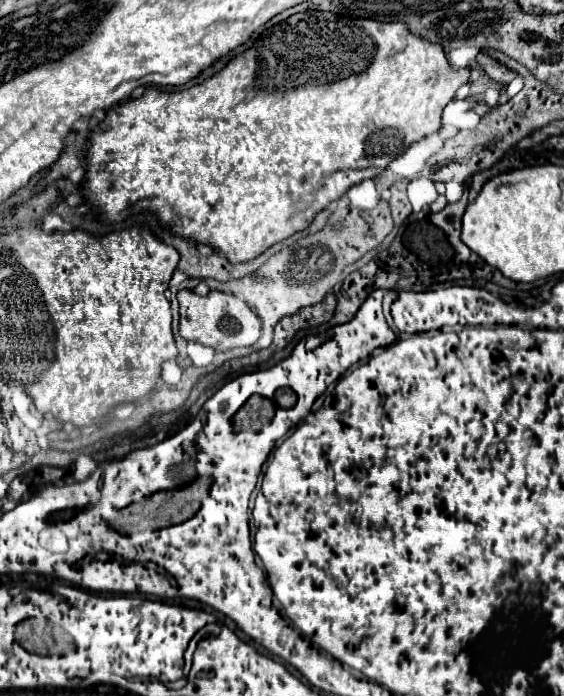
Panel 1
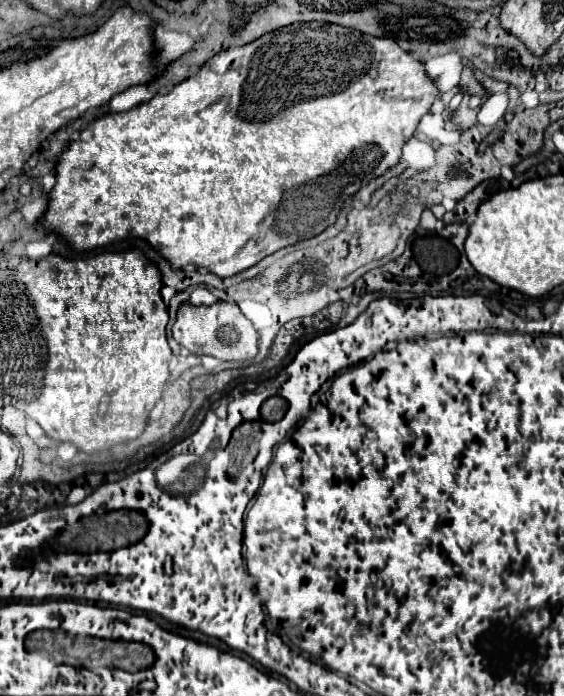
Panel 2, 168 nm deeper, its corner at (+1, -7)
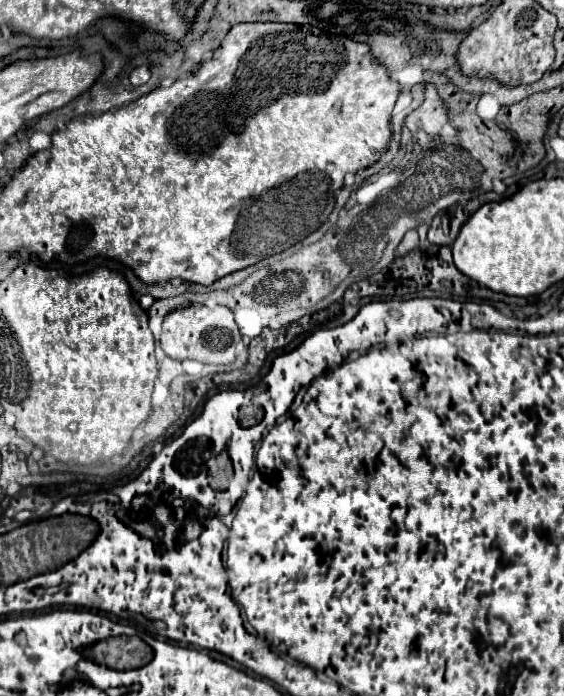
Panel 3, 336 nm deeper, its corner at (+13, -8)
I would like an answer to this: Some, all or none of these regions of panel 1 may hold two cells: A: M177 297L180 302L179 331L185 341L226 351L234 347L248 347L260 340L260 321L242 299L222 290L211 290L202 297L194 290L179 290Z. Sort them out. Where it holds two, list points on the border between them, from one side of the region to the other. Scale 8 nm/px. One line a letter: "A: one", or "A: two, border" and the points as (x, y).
A: one

